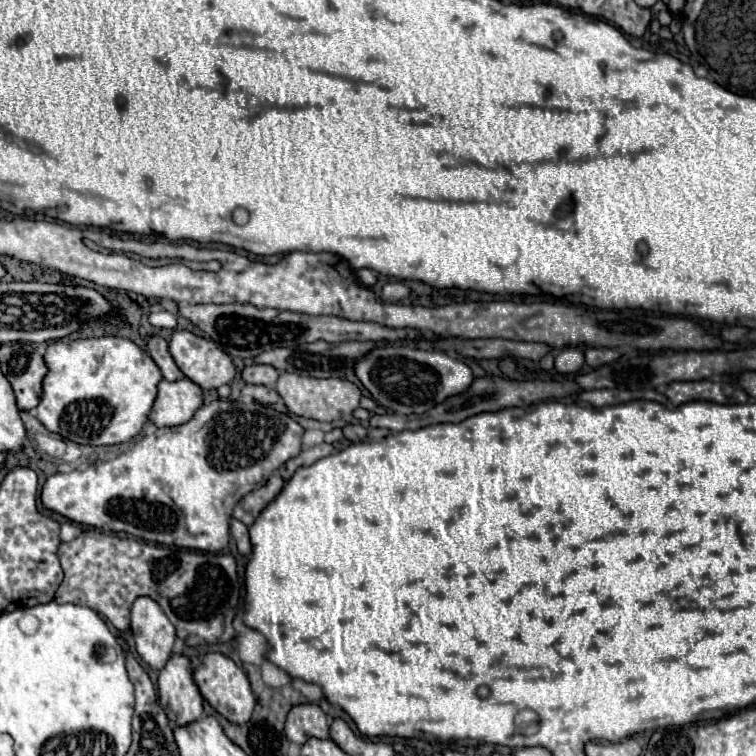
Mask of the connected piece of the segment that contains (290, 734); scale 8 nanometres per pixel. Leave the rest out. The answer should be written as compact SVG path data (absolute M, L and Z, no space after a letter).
M295 704L287 714L285 734L291 742L305 744L311 736L329 738L325 712L317 704Z

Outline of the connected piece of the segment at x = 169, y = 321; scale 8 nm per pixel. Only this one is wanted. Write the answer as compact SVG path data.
M159 310L159 312L151 312L149 314L149 324L153 324L153 326L157 326L157 328L175 328L177 326L177 318L175 318L175 314L171 314L171 312L167 312L167 310Z

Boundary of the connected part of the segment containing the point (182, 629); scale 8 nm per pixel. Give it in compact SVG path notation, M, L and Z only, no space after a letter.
M83 530L75 540L61 542L59 560L65 578L53 600L87 606L121 632L129 628L129 610L135 598L149 596L163 608L177 636L189 646L229 642L237 636L233 620L239 610L243 586L231 554L169 548L119 538L101 530Z

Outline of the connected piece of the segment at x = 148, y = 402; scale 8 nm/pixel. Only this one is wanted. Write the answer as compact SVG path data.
M103 336L89 340L73 340L73 342L51 342L43 356L47 364L47 374L43 380L41 402L35 408L37 420L55 434L63 438L87 444L87 446L107 446L121 444L137 436L147 420L147 414L157 398L157 384L161 382L161 370L155 360L141 350L135 342L119 336Z

